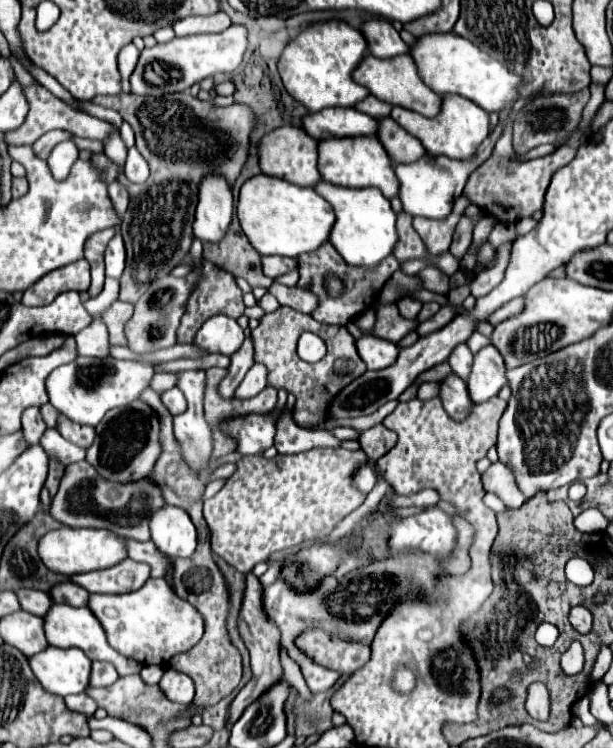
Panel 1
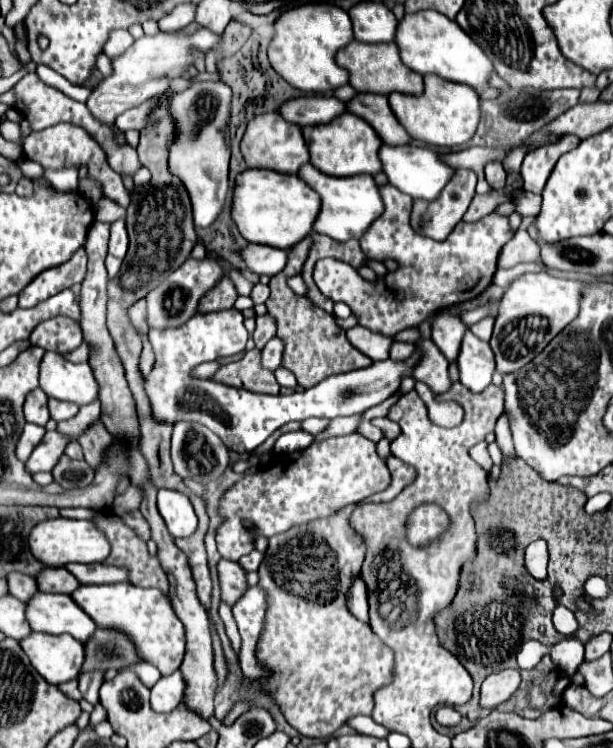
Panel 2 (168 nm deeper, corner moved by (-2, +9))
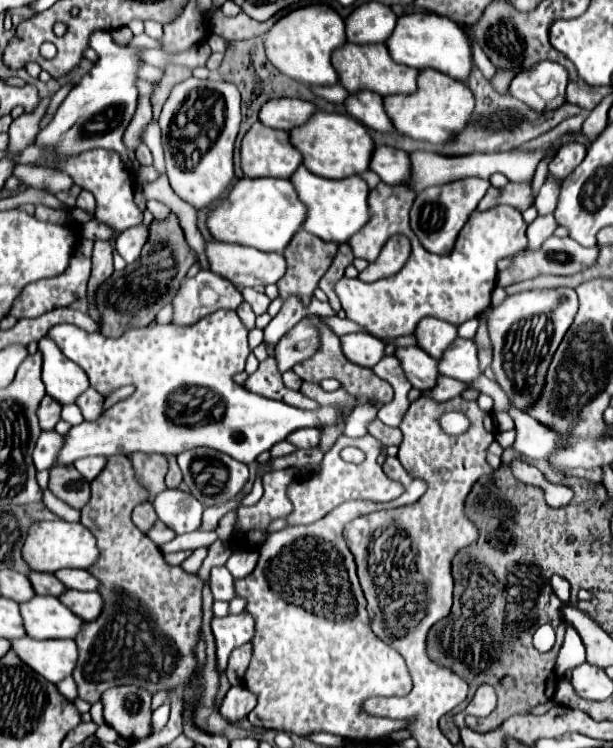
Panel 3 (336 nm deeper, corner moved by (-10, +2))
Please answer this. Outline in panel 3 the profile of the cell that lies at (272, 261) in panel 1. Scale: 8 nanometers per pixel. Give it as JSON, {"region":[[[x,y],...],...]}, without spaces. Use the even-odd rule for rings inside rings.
{"region":[[[221,241],[207,243],[207,257],[211,259],[211,271],[229,279],[235,287],[265,287],[277,283],[287,271],[287,261],[283,255],[263,253],[259,249],[233,243],[221,243]]]}

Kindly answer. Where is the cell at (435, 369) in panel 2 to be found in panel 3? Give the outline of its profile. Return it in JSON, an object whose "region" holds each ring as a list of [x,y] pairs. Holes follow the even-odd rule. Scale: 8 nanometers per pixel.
{"region":[[[399,347],[395,355],[401,359],[405,375],[415,389],[429,391],[437,385],[437,377],[441,375],[439,361],[433,359],[427,351],[421,347]]]}

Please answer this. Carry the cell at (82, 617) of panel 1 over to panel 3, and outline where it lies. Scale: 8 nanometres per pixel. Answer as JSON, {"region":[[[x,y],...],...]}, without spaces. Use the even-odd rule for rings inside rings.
{"region":[[[37,595],[35,599],[31,599],[31,603],[21,603],[19,607],[29,637],[75,639],[83,629],[83,619],[55,597]]]}

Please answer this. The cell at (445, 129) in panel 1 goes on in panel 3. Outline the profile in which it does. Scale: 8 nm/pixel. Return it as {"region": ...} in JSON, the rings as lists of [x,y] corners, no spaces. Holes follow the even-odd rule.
{"region":[[[431,69],[419,73],[419,91],[415,91],[415,95],[389,95],[383,99],[383,103],[387,115],[401,135],[433,145],[449,143],[461,135],[475,111],[475,97],[467,85]]]}

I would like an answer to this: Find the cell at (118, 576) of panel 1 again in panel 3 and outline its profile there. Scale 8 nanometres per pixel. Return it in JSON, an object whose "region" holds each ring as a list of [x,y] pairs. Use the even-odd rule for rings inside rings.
{"region":[[[63,569],[57,571],[55,577],[65,583],[67,589],[77,589],[77,591],[95,591],[99,589],[99,581],[85,569]]]}

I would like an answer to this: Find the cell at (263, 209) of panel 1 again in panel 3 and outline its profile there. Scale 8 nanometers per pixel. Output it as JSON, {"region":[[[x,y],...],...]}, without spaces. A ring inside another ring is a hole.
{"region":[[[243,177],[233,185],[229,197],[215,211],[211,211],[207,227],[217,241],[247,245],[259,251],[283,253],[285,247],[295,237],[295,233],[303,227],[305,219],[307,219],[307,205],[299,199],[289,179]]]}

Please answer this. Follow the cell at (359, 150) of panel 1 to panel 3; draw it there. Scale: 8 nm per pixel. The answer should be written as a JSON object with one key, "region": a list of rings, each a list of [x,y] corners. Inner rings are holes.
{"region":[[[319,111],[311,123],[305,123],[305,127],[295,127],[295,131],[291,131],[291,143],[303,151],[303,165],[311,173],[325,179],[345,179],[365,173],[375,151],[375,141],[359,121],[351,119],[349,115],[323,111]]]}

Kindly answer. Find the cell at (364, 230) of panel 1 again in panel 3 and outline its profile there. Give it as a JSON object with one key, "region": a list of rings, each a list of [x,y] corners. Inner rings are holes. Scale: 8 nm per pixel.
{"region":[[[299,167],[295,175],[289,179],[295,189],[299,191],[299,197],[303,197],[303,203],[307,203],[309,213],[307,213],[307,223],[303,223],[303,229],[321,237],[323,241],[333,241],[333,243],[347,243],[355,233],[359,233],[367,223],[369,223],[369,185],[361,177],[351,177],[351,179],[323,179],[313,175],[307,167]]]}

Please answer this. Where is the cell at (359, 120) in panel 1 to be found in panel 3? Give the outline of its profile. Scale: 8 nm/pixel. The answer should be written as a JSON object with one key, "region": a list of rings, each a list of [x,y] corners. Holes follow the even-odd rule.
{"region":[[[271,99],[267,101],[259,111],[259,121],[273,129],[291,131],[293,127],[305,125],[313,115],[317,113],[317,107],[303,99]]]}

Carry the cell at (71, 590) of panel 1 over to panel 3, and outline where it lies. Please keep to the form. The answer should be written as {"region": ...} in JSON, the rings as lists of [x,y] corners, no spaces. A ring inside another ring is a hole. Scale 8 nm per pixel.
{"region":[[[31,571],[31,585],[35,587],[37,595],[53,595],[59,597],[61,593],[67,591],[67,587],[51,573],[39,573],[39,571]]]}

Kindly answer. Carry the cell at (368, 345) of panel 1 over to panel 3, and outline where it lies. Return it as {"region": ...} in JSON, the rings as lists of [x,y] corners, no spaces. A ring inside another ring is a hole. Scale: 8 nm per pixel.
{"region":[[[349,333],[341,337],[341,347],[347,359],[363,367],[375,367],[385,357],[385,343],[369,333]]]}

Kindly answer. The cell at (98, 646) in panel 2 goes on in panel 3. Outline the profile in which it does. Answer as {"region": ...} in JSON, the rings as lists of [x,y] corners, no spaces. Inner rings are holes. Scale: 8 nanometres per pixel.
{"region":[[[111,455],[107,457],[107,465],[103,471],[91,481],[91,499],[81,509],[81,523],[95,535],[99,547],[99,559],[89,573],[93,573],[101,581],[101,595],[105,599],[103,615],[95,619],[95,623],[87,623],[83,627],[83,635],[75,639],[79,647],[79,663],[73,671],[73,679],[79,691],[107,691],[107,675],[113,675],[113,683],[135,683],[139,687],[147,687],[147,691],[169,691],[179,683],[179,679],[187,681],[191,671],[195,669],[195,657],[191,651],[195,649],[195,639],[199,637],[201,627],[201,589],[205,579],[209,577],[209,569],[213,565],[225,565],[231,547],[227,541],[217,539],[209,547],[209,555],[203,563],[203,571],[199,579],[181,571],[181,567],[171,567],[165,563],[159,547],[139,531],[131,521],[131,511],[135,505],[147,501],[147,491],[137,483],[131,461],[127,455]]]}

